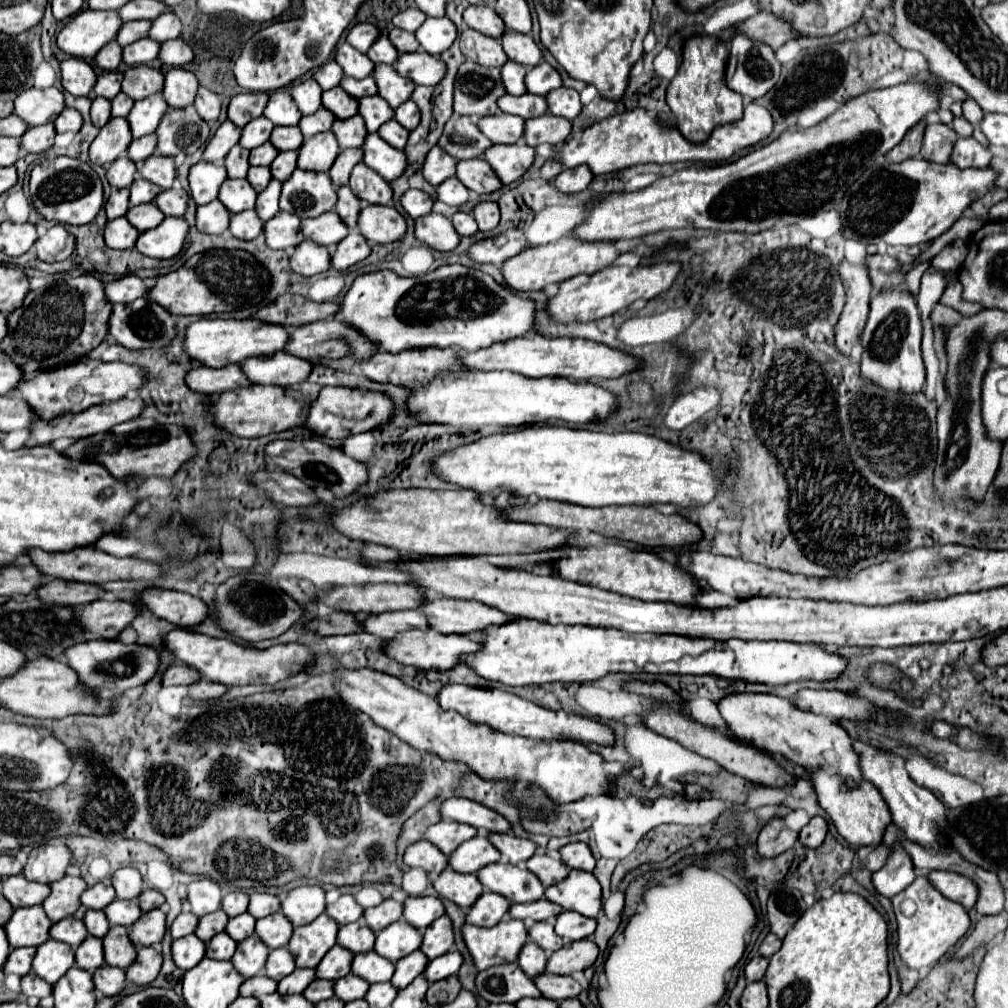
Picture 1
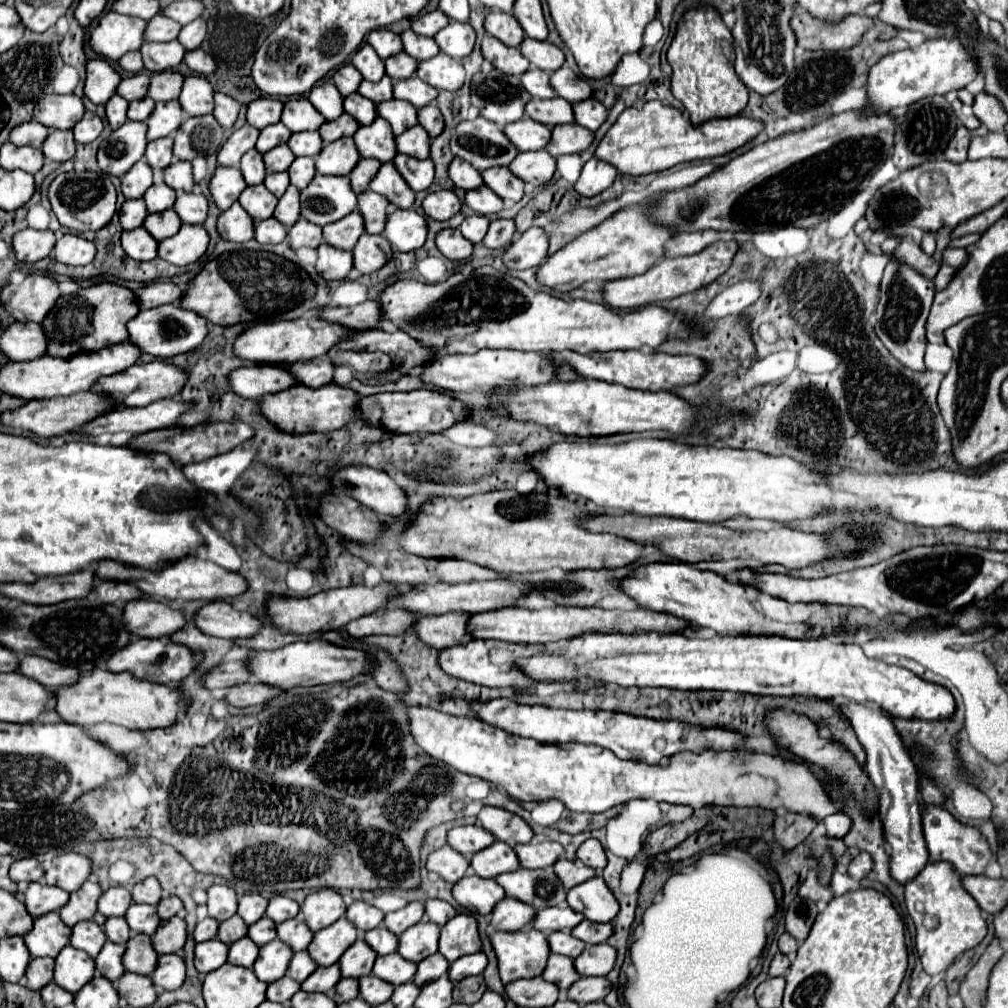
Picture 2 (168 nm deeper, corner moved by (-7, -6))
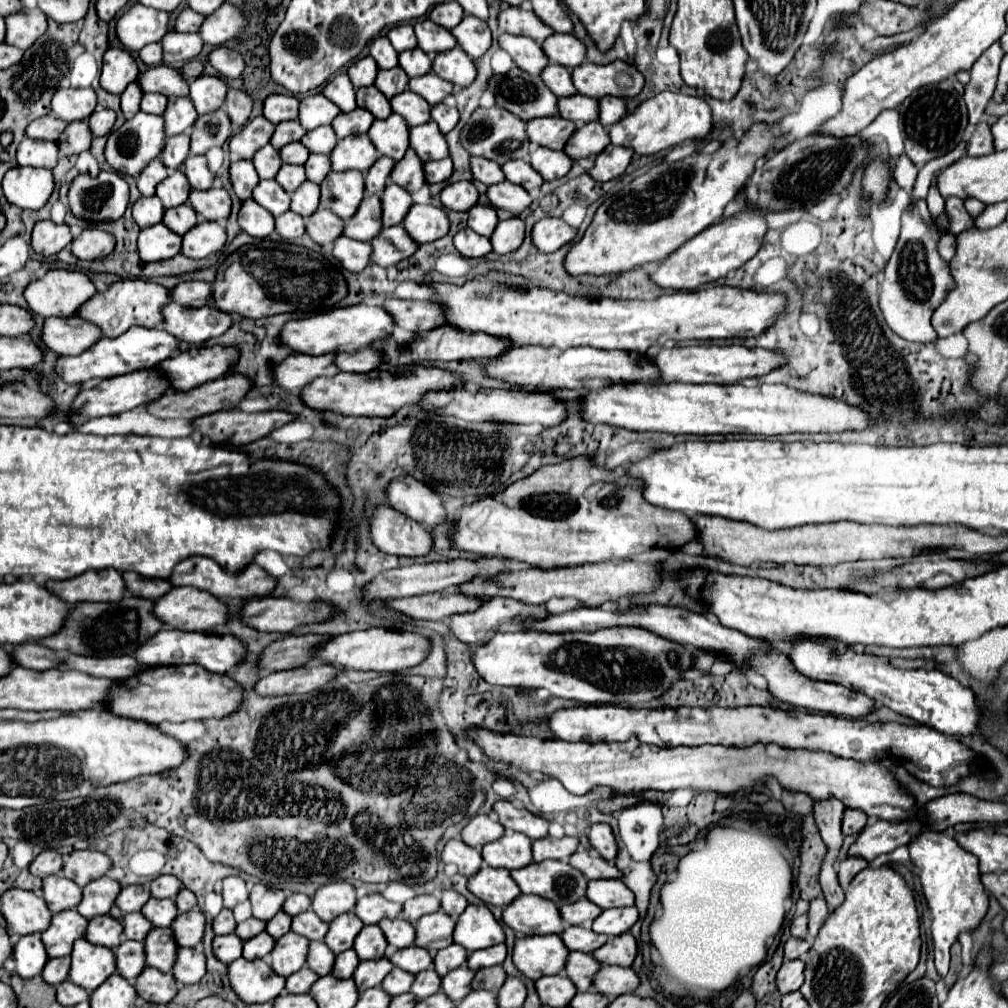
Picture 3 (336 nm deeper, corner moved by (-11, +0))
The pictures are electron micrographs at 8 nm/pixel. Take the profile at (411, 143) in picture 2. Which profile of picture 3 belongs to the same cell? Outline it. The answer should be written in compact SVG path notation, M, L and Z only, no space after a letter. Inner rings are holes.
M433 121L423 123L419 127L411 127L409 139L411 139L411 147L417 151L423 163L449 157L445 135L439 131L439 127Z

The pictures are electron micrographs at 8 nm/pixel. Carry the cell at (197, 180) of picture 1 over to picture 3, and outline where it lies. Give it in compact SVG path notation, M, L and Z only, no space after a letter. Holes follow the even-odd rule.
M235 161L231 163L231 183L239 199L251 199L255 185L259 183L259 175L251 161Z

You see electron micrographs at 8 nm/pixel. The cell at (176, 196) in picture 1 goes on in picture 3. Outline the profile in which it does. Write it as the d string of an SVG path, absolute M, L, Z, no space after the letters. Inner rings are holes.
M207 189L207 191L191 191L189 195L195 211L207 221L227 219L231 213L231 197L225 189Z

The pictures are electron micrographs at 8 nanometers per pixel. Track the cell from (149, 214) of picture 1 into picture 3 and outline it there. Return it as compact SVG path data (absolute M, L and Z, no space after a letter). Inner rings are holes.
M185 203L185 205L179 205L175 209L167 209L163 223L171 231L175 231L177 235L185 235L189 229L193 229L199 223L199 217L197 217L195 209L189 203Z

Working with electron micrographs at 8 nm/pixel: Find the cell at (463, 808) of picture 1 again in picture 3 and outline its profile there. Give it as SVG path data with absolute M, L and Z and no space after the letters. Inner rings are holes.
M499 801L493 807L499 815L499 823L507 829L507 831L519 831L525 833L527 837L541 839L547 835L549 829L549 821L545 817L533 815L531 811L527 811L521 805L513 805L511 801Z

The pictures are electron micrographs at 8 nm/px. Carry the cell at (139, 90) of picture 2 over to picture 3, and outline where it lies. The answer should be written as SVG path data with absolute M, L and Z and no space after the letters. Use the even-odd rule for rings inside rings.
M169 65L149 67L149 71L145 71L139 77L139 85L143 85L145 93L153 91L153 93L161 93L165 97L187 97L189 83L179 73L181 73L179 69L169 67Z

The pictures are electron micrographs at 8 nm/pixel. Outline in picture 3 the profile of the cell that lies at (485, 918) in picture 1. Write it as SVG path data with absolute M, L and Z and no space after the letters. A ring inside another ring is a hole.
M519 895L503 909L503 921L525 935L559 935L565 929L557 905L539 895Z

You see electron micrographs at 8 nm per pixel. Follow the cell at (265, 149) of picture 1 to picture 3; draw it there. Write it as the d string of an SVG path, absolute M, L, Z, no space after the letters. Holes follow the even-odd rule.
M291 143L291 145L285 145L279 153L281 153L283 163L293 163L293 165L305 165L307 157L311 155L309 149L307 149L303 143Z

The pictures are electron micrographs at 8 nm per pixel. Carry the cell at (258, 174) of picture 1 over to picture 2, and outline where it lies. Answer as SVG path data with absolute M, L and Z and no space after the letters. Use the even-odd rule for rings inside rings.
M269 173L263 183L275 197L281 197L289 185L289 175L287 173Z

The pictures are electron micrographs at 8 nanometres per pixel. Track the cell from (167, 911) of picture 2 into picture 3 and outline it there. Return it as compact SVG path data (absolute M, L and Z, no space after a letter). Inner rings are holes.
M181 889L179 891L179 895L175 897L175 903L177 903L177 907L179 907L179 911L183 913L183 911L189 911L189 909L193 909L193 907L197 907L197 897L195 897L195 893L193 891L189 891L189 889Z

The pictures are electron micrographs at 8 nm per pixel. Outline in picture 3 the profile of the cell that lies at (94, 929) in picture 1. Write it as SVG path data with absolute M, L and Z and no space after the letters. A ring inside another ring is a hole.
M127 913L123 919L123 927L125 927L125 937L127 939L135 939L135 941L143 941L147 937L147 933L153 929L153 925L143 919L141 913Z

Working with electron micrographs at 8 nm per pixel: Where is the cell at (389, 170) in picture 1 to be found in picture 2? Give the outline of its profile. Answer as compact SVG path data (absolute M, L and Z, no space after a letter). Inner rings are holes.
M397 153L391 163L395 165L395 169L401 173L405 183L413 191L425 191L433 181L435 169L431 165L431 159L415 159L415 157L407 157L403 153Z

